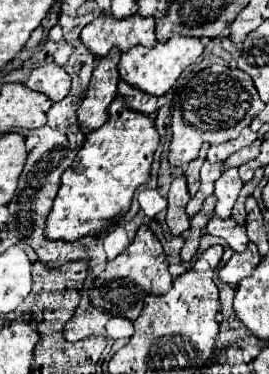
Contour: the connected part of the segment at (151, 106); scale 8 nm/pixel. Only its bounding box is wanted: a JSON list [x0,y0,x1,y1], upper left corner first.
[118,81,158,115]

